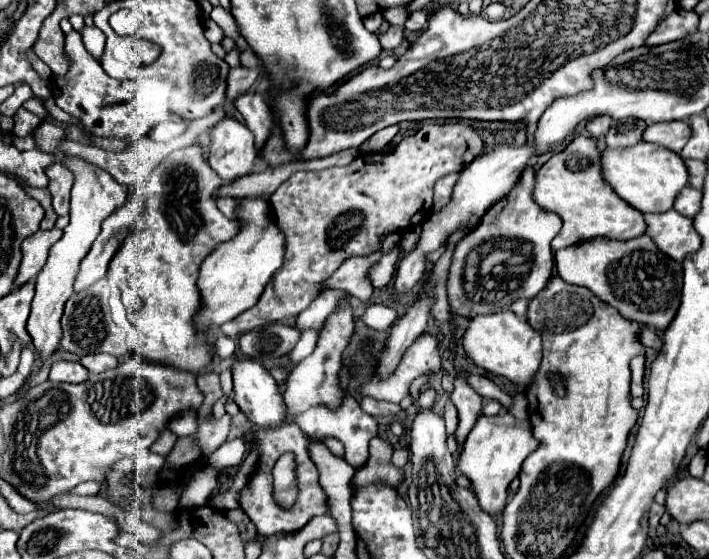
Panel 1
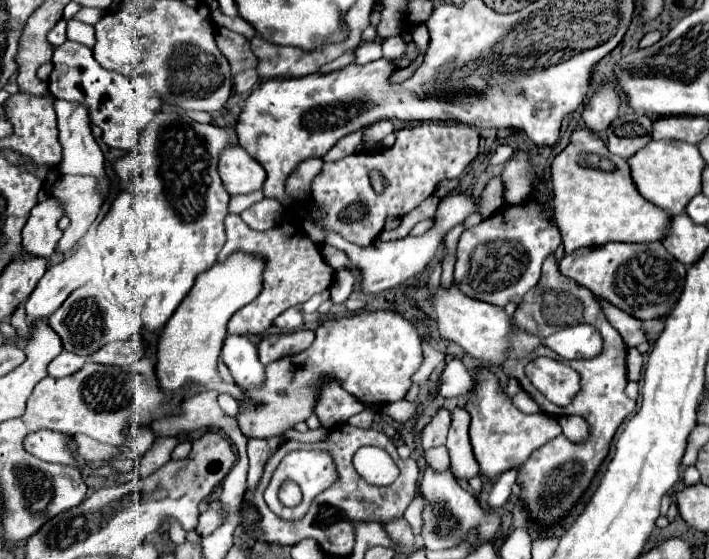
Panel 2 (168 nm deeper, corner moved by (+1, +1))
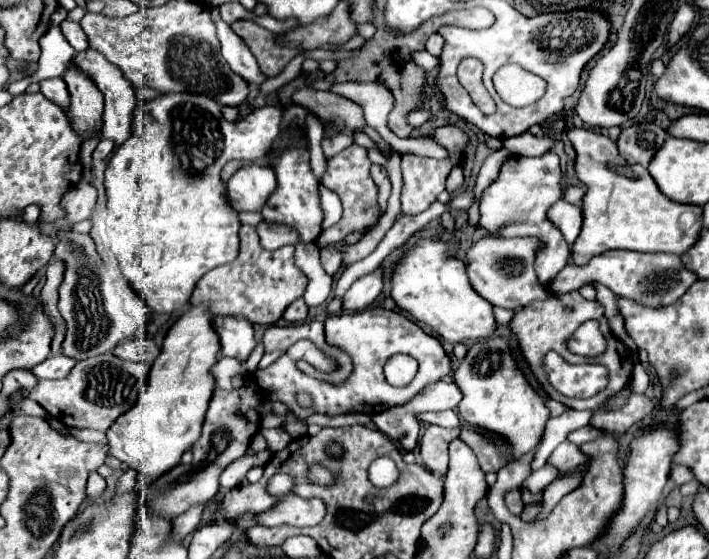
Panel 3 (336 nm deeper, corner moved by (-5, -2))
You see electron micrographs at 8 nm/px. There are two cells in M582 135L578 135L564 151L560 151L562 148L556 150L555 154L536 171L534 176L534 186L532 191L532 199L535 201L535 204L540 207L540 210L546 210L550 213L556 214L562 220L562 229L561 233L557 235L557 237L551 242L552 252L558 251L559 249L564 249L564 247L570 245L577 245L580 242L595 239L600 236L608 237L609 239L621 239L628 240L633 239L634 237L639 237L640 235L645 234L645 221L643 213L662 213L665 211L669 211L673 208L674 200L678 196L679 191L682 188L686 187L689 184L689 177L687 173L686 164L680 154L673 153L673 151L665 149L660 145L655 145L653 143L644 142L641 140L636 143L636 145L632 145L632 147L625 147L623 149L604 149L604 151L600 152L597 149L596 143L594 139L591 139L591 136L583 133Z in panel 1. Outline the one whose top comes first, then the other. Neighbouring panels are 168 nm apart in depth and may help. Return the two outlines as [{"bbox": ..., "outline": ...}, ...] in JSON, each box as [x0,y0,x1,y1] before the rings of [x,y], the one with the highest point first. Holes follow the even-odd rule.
[{"bbox":[533,133,645,252],"outline":[[[584,133],[583,136],[578,135],[564,151],[556,150],[534,176],[533,201],[540,210],[559,216],[563,224],[561,233],[551,242],[552,252],[600,236],[628,240],[645,234],[643,213],[617,198],[603,181],[599,165],[601,152],[591,136]]]},{"bbox":[599,140,689,213],"outline":[[[641,140],[623,149],[604,149],[599,165],[603,181],[617,198],[642,213],[662,213],[673,208],[679,191],[689,184],[686,164],[680,154]]]}]

